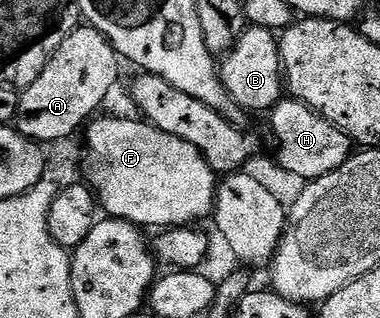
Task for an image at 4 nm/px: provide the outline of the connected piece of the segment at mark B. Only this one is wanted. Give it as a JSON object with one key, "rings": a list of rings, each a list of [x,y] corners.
{"rings":[[[248,25],[235,41],[235,47],[227,51],[218,71],[227,95],[244,112],[269,112],[284,97],[285,75],[279,60],[279,38],[265,28]]]}

